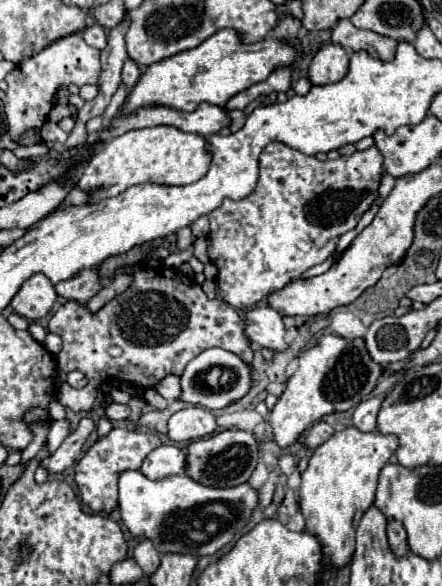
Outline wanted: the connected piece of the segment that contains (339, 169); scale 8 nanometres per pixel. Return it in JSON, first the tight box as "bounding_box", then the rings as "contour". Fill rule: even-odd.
{"bounding_box":[208,143,382,309],"contour":[[[282,143],[266,145],[260,155],[260,179],[256,189],[240,201],[224,199],[218,209],[208,213],[208,257],[218,267],[216,285],[220,297],[236,309],[252,307],[270,293],[280,291],[292,279],[298,279],[306,269],[326,261],[334,253],[340,235],[354,229],[378,197],[380,173],[382,153],[376,147],[356,151],[336,161],[318,161]]]}

